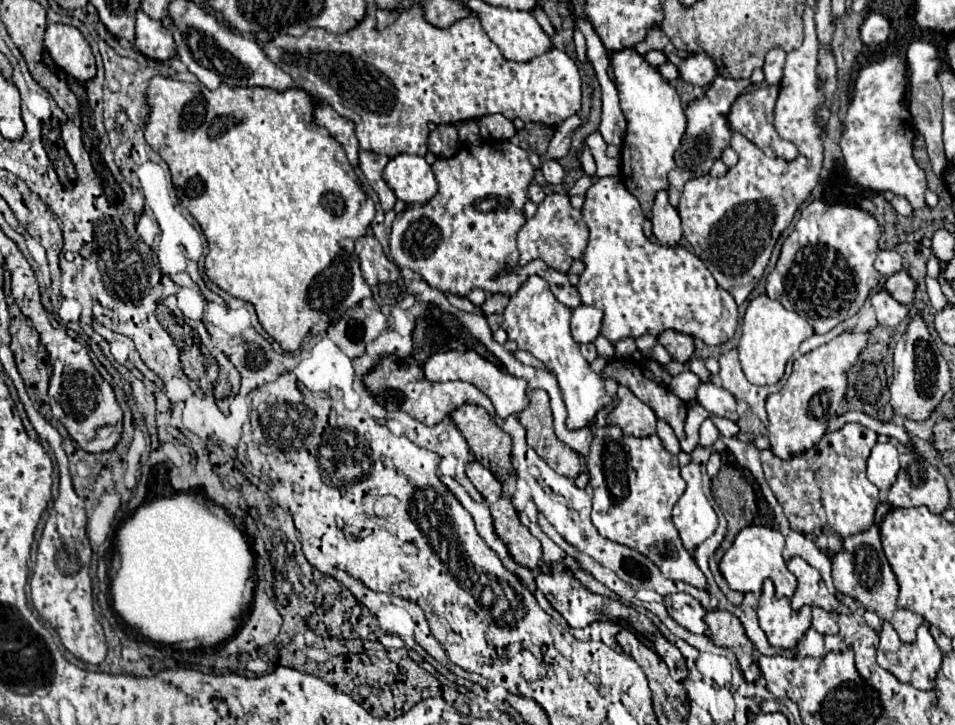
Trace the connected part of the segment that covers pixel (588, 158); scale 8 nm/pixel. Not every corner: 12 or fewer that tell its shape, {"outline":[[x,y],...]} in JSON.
{"outline":[[586,145],[582,151],[580,161],[584,173],[594,177],[596,165]]}

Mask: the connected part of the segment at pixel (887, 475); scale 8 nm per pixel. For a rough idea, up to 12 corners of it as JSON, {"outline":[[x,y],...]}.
{"outline":[[876,443],[868,457],[868,481],[886,495],[900,463],[892,443]]}

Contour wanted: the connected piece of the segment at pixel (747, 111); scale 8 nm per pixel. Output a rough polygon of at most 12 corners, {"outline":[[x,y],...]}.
{"outline":[[778,85],[740,95],[728,125],[768,157],[790,161],[794,143],[772,121]]}

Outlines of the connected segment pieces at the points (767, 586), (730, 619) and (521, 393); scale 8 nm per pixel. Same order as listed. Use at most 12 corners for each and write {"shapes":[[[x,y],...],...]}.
{"shapes":[[[764,581],[758,619],[770,645],[796,647],[812,621]],[[708,611],[712,643],[732,649],[745,675],[754,673],[754,645],[728,611]],[[449,349],[424,363],[432,383],[468,381],[506,419],[528,405],[526,381],[474,350]]]}

